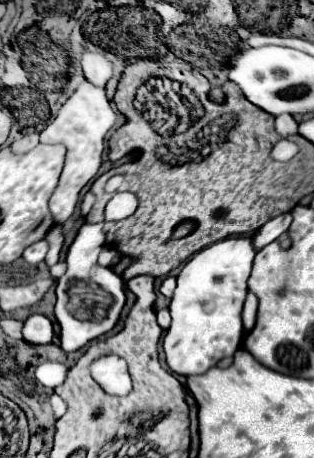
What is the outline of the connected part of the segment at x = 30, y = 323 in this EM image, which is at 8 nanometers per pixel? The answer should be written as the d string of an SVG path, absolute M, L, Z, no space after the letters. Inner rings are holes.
M30 314L28 320L24 322L22 338L24 338L24 342L28 342L32 346L50 344L54 338L54 326L52 326L50 318L44 314Z

